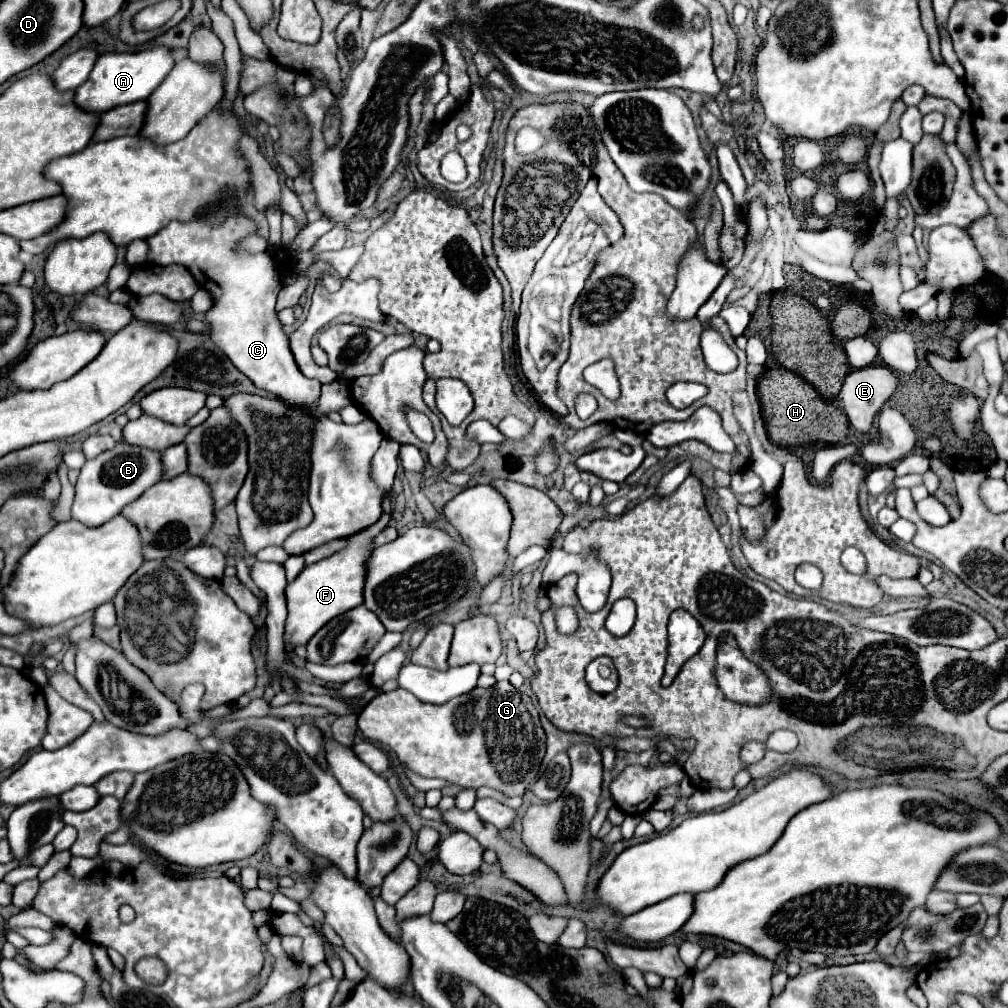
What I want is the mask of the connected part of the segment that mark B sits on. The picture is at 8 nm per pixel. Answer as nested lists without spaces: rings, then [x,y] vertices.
[[[118,442],[112,450],[106,450],[96,458],[86,460],[76,484],[72,518],[84,522],[86,526],[106,524],[116,514],[120,514],[126,504],[140,498],[144,490],[148,490],[162,478],[164,478],[164,464],[160,450],[128,446],[126,442]]]

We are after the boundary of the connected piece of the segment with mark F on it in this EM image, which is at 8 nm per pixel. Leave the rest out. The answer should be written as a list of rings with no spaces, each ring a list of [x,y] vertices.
[[[391,498],[383,502],[384,512],[382,518],[356,534],[348,538],[346,548],[332,554],[330,558],[324,558],[316,564],[306,566],[294,582],[286,586],[286,602],[288,602],[288,618],[286,618],[286,632],[284,640],[290,644],[306,644],[326,622],[332,618],[360,606],[364,602],[364,580],[366,580],[366,568],[368,558],[374,550],[374,538],[388,526],[391,519]]]

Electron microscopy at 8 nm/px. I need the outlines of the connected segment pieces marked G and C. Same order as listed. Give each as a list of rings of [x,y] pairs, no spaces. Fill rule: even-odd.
[[[496,682],[494,688],[476,686],[470,694],[440,706],[424,704],[402,688],[380,692],[360,712],[358,728],[368,740],[394,750],[420,776],[440,778],[460,788],[488,786],[506,796],[522,796],[528,790],[546,754],[538,710],[530,696],[510,682]]]
[[[230,216],[222,226],[208,226],[206,222],[170,222],[156,236],[146,240],[146,260],[158,266],[182,264],[194,272],[200,286],[214,298],[214,306],[206,312],[206,322],[212,328],[208,334],[214,344],[256,388],[270,392],[292,408],[300,408],[300,404],[304,408],[318,402],[322,384],[306,378],[298,370],[288,346],[288,336],[276,316],[274,306],[280,280],[272,254],[240,254],[236,250],[236,242],[250,236],[254,230],[254,222],[246,216]]]

